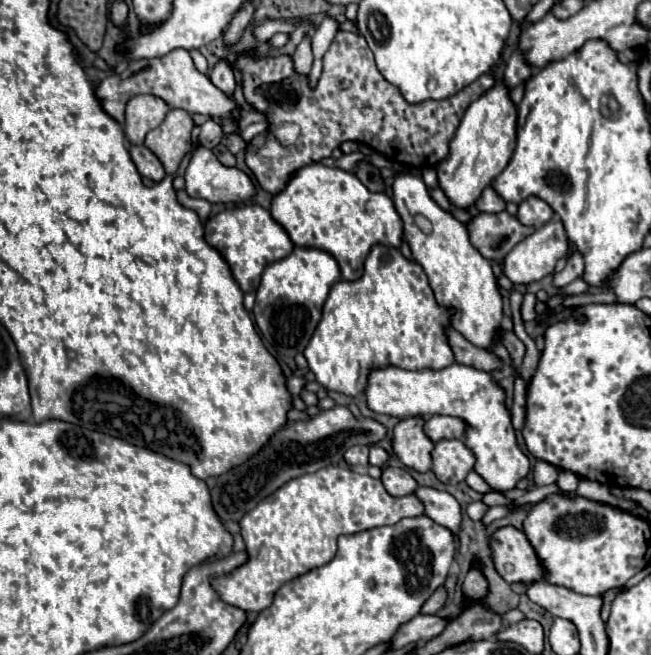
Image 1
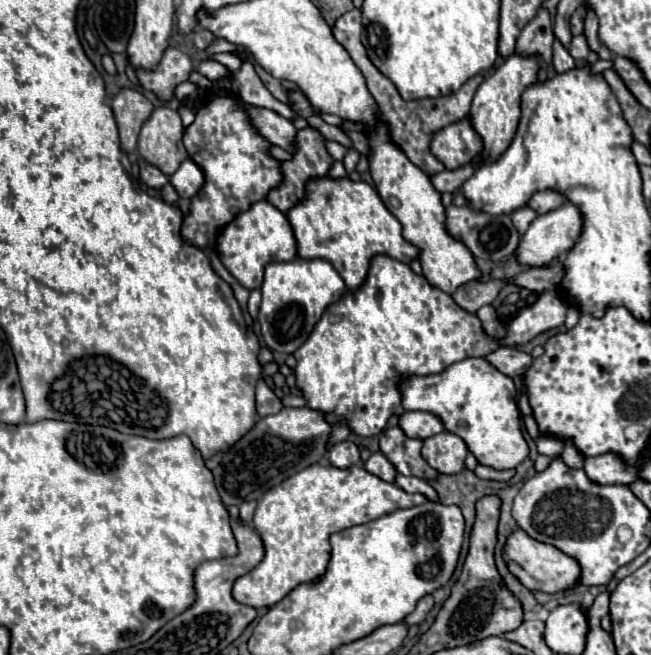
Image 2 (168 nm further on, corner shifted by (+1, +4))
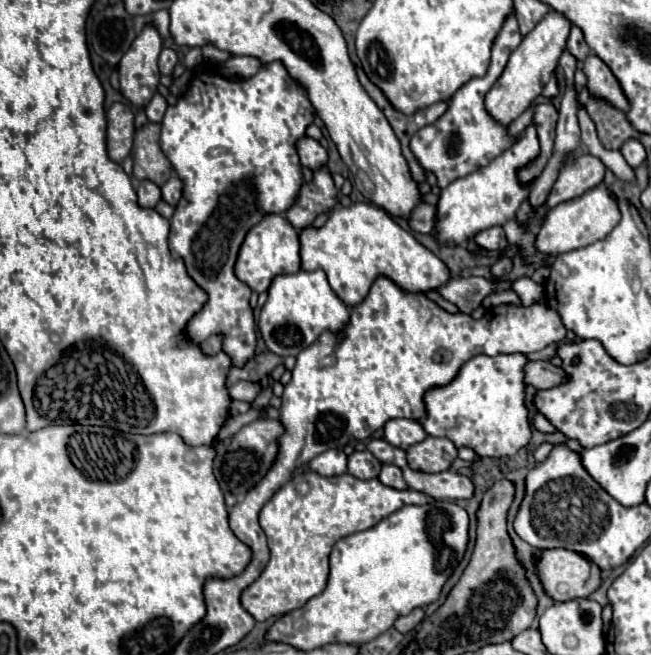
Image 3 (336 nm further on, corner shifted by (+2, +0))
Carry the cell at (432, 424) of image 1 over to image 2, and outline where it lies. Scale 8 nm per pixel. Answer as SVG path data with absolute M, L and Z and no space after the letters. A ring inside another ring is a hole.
M404 411L398 417L398 427L406 433L406 437L414 439L426 439L444 431L442 421L426 411Z

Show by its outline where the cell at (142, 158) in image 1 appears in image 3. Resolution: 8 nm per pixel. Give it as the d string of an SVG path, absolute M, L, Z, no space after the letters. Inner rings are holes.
M141 181L137 187L137 195L141 207L155 207L161 199L161 189L153 181Z

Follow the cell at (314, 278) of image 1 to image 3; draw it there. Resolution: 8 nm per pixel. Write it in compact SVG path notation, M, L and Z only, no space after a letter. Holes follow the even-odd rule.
M299 271L291 275L277 275L271 281L269 297L261 309L257 327L269 351L281 357L297 355L309 347L323 331L339 331L349 321L349 307L331 289L325 273Z

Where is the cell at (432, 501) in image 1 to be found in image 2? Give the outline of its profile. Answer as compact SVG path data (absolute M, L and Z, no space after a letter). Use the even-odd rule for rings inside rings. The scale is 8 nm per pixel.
M396 475L394 483L396 483L400 489L404 489L406 493L422 493L422 495L426 495L430 501L436 501L436 499L438 499L438 495L436 495L436 491L432 489L432 485L430 485L428 481L424 481L424 479Z

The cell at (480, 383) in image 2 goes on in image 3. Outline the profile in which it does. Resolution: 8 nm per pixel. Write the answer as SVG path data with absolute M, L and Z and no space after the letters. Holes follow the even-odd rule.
M477 355L469 359L457 377L423 395L425 431L431 437L447 437L455 447L471 447L479 457L511 457L531 439L531 421L525 409L523 367L525 355Z

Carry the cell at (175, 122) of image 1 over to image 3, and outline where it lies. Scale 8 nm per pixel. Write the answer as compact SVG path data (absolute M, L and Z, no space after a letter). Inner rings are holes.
M147 123L135 133L133 147L133 175L137 179L149 179L159 187L173 175L173 165L159 147L161 123Z

